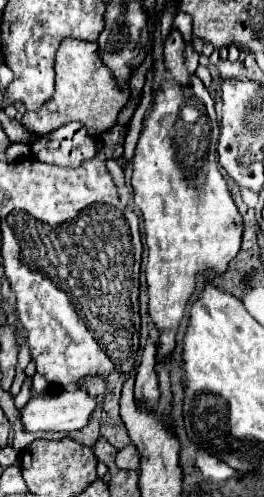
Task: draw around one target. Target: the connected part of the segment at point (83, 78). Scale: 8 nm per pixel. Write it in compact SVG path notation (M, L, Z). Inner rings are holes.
M67 38L61 42L55 56L53 96L41 106L41 110L25 112L21 118L21 124L29 132L37 136L45 136L69 122L81 122L87 128L87 134L91 138L97 138L99 134L115 126L119 110L129 102L129 94L131 94L129 88L123 88L123 92L115 92L115 78L111 70L99 64L99 60L95 60L95 42Z

